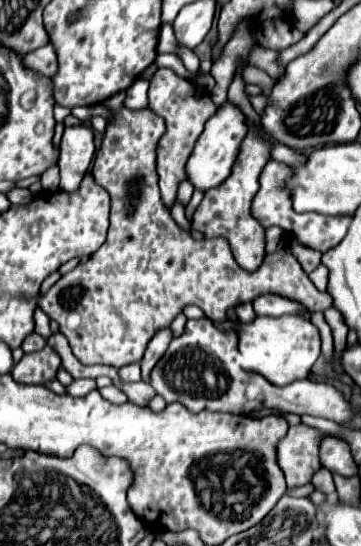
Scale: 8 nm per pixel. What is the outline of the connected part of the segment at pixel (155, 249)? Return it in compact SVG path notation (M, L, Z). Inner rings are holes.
M117 93L109 97L103 105L113 111L107 119L107 129L103 135L101 149L95 155L93 177L95 181L109 191L111 197L111 225L107 233L107 241L97 249L95 255L87 259L87 263L79 263L71 273L63 275L47 295L39 299L39 307L59 323L61 333L67 337L73 355L83 365L111 365L123 367L129 363L141 361L147 343L159 331L171 325L171 321L187 307L197 305L205 311L205 315L213 323L227 321L227 311L243 301L253 301L263 293L279 293L289 299L301 301L309 311L325 311L333 305L333 297L329 293L321 293L307 273L303 273L301 265L295 257L287 251L275 251L265 255L261 267L253 273L243 271L233 253L229 243L223 237L195 241L191 233L183 231L171 217L169 209L163 205L157 185L157 171L155 171L155 145L163 135L163 119L149 113L149 109L131 111L123 107L125 93Z

